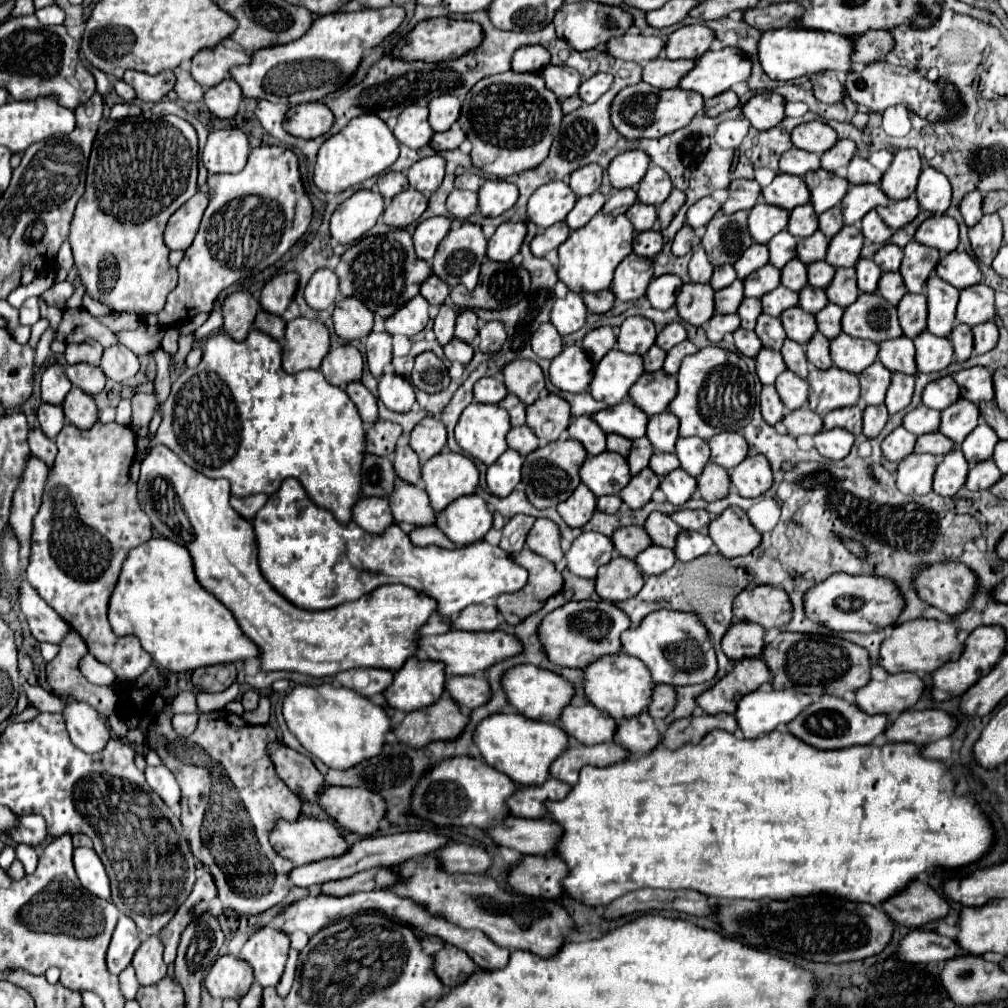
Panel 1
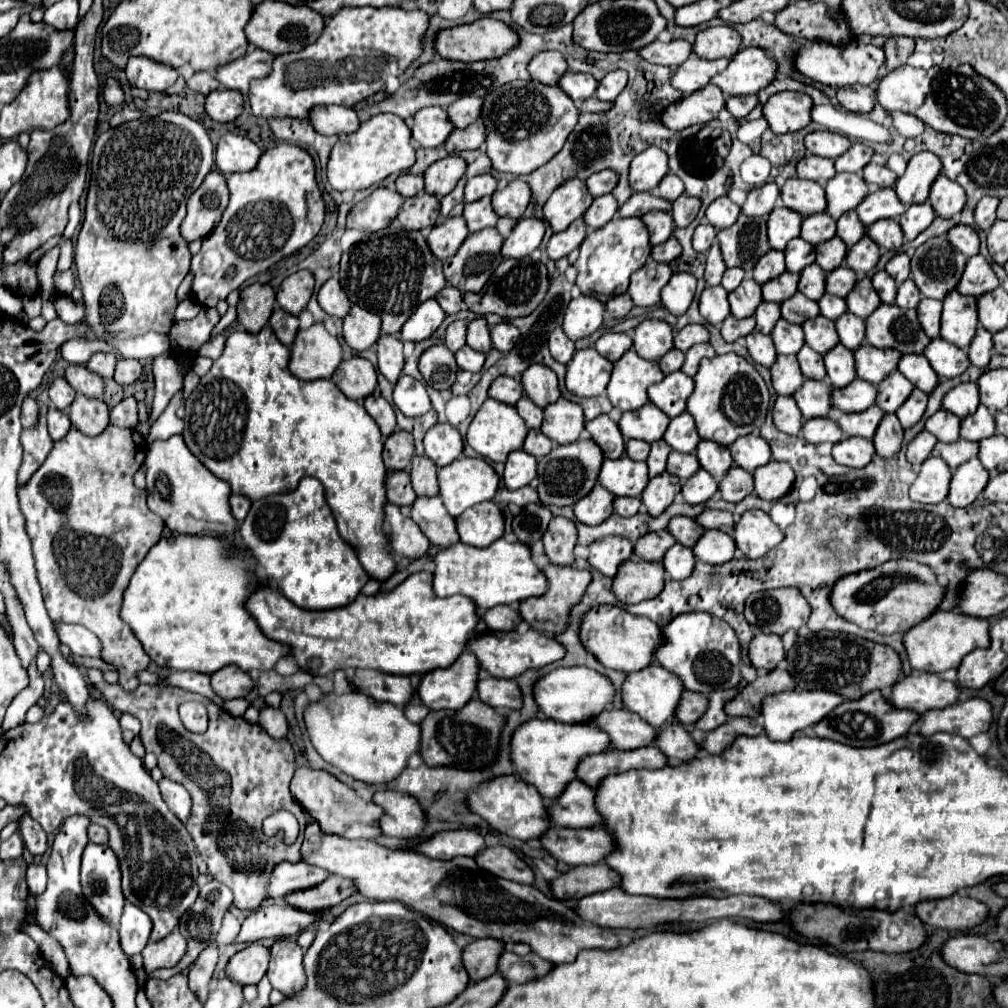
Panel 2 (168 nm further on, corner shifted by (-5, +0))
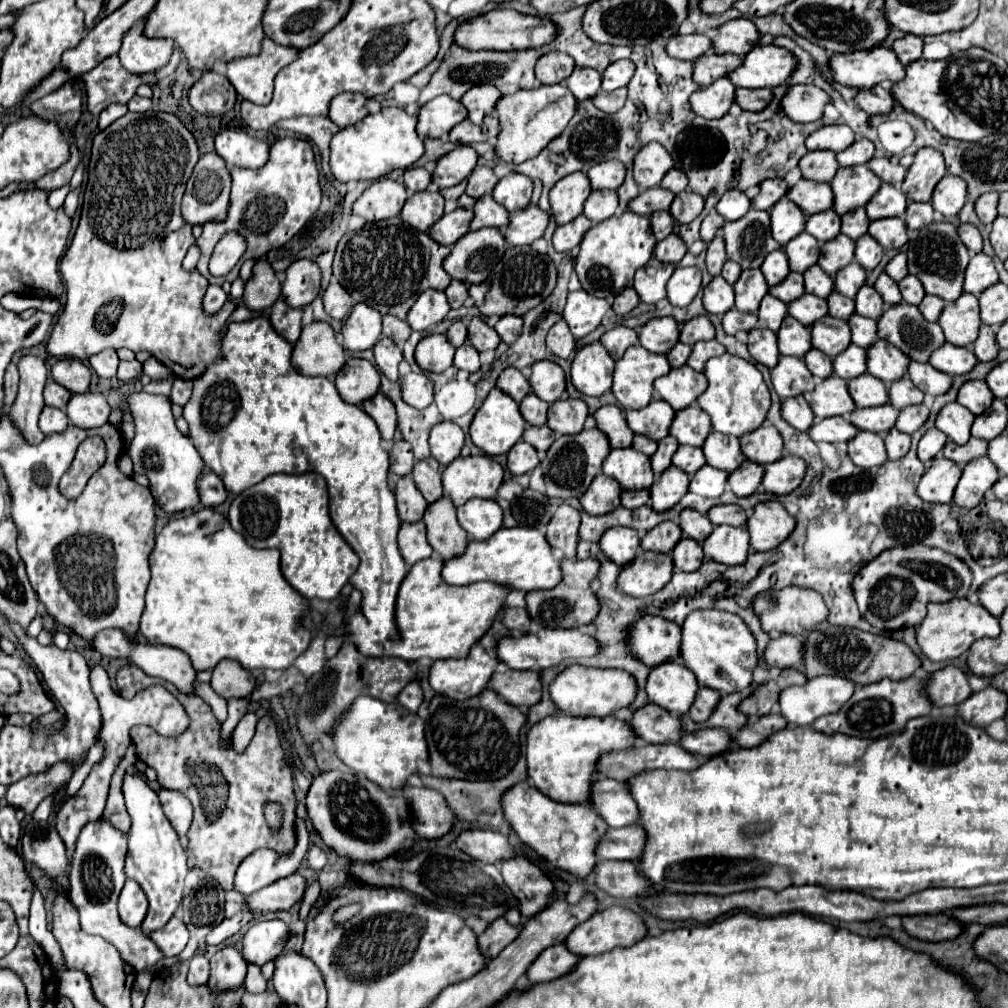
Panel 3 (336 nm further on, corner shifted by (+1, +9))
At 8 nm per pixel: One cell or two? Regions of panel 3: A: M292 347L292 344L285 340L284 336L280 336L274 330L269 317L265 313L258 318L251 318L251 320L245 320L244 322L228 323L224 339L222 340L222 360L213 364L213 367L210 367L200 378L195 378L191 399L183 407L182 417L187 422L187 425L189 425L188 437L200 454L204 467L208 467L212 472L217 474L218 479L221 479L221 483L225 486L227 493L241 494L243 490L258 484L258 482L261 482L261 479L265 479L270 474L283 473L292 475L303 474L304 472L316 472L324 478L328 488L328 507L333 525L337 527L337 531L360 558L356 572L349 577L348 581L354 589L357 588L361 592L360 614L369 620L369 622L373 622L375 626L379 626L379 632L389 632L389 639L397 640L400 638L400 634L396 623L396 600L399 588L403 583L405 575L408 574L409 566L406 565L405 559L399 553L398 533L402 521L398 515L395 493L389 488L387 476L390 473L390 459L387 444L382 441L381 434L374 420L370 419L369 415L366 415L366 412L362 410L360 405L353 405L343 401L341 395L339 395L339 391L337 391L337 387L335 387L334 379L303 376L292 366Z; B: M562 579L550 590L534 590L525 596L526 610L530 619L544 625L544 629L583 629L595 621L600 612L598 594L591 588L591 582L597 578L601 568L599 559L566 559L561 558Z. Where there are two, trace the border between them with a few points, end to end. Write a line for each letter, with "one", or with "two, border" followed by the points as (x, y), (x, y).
A: one
B: one

